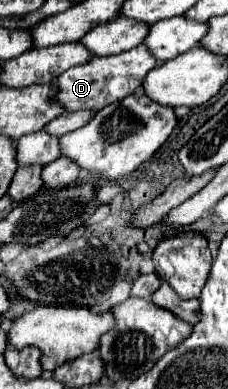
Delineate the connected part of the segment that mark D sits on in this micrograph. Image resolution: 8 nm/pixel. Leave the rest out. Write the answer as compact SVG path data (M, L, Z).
M138 45L138 47L130 49L130 51L124 51L124 53L118 53L118 55L112 55L112 57L92 57L88 63L78 65L78 67L70 67L68 71L64 71L62 75L58 75L58 77L52 81L52 87L56 89L56 93L54 93L54 97L52 97L50 101L52 101L52 103L58 103L64 111L86 111L86 109L90 109L90 111L100 111L100 109L106 107L108 103L114 103L114 101L116 101L116 99L108 93L108 83L110 83L110 79L114 79L114 77L124 77L124 79L128 79L128 87L130 87L132 93L134 93L134 89L138 89L138 87L142 85L144 73L150 71L152 67L156 67L156 65L158 65L158 61L152 59L152 55L148 55L148 51L144 51L144 45Z

